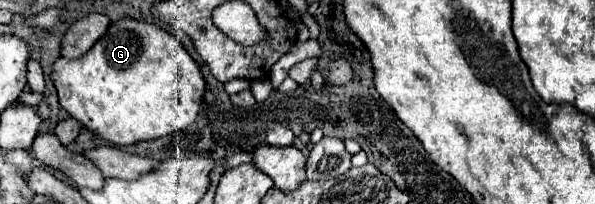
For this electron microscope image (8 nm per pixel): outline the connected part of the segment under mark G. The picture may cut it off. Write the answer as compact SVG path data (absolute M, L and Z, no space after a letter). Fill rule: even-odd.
M132 18L116 20L108 32L80 58L58 58L52 66L52 82L58 92L60 106L88 130L104 138L106 142L128 146L142 140L162 138L166 134L184 130L196 120L202 108L202 96L206 90L200 66L178 44L178 40L164 28Z

